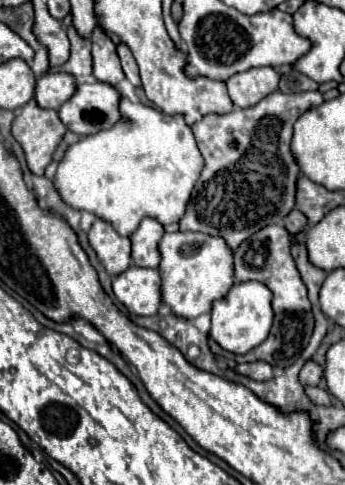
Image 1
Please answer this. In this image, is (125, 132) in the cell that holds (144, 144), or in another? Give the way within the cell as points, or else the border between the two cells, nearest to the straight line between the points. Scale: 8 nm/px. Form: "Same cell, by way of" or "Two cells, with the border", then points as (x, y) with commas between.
Same cell, by way of (134, 141)

